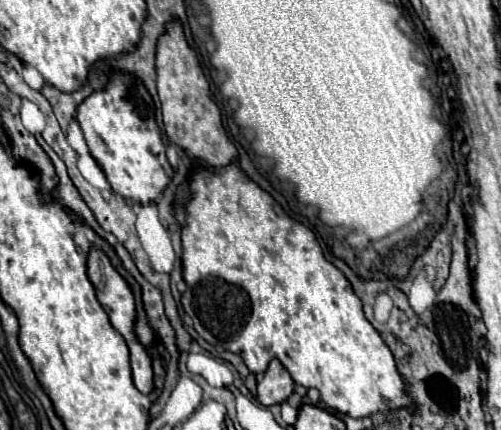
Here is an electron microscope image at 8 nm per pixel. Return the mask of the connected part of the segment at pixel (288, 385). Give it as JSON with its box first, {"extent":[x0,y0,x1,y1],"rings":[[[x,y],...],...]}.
{"extent":[258,359,294,407],"rings":[[[274,359],[268,367],[268,371],[258,379],[258,403],[264,407],[284,403],[294,391],[294,381],[290,373],[284,369],[284,365]]]}

